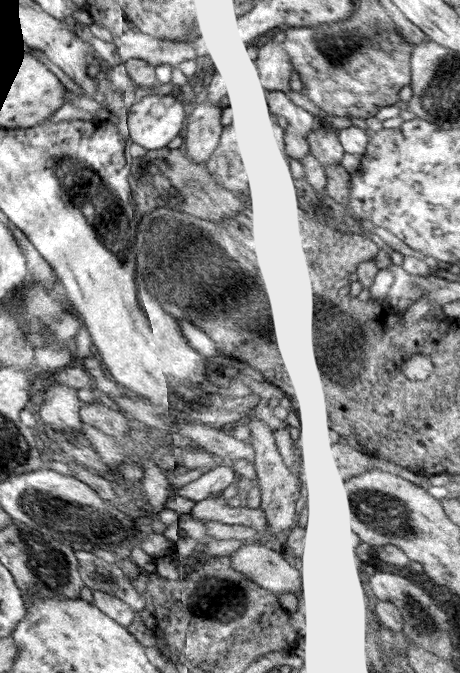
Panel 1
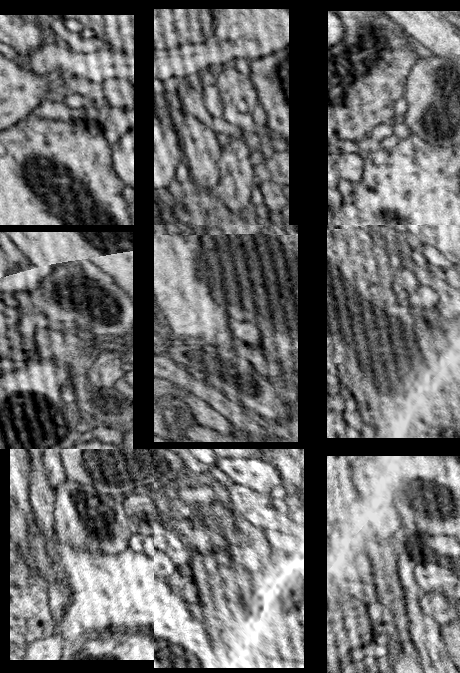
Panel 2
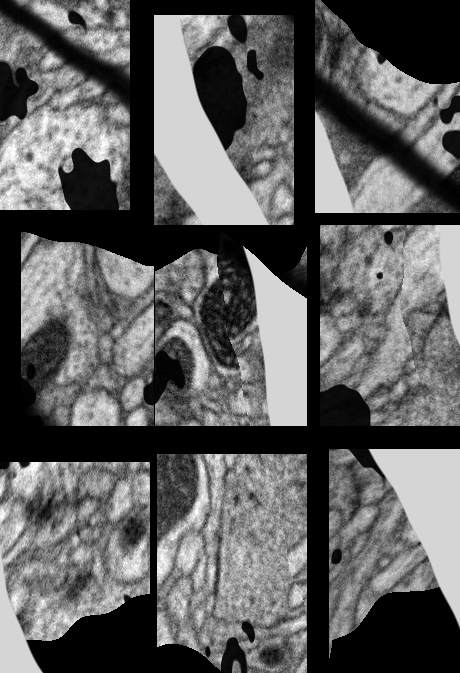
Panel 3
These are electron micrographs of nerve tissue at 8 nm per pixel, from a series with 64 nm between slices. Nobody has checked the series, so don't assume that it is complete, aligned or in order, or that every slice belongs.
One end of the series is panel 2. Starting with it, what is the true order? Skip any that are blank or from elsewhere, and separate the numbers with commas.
2, 1, 3

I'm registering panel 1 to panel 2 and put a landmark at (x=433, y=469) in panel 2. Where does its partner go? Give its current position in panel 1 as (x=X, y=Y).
(x=378, y=479)

